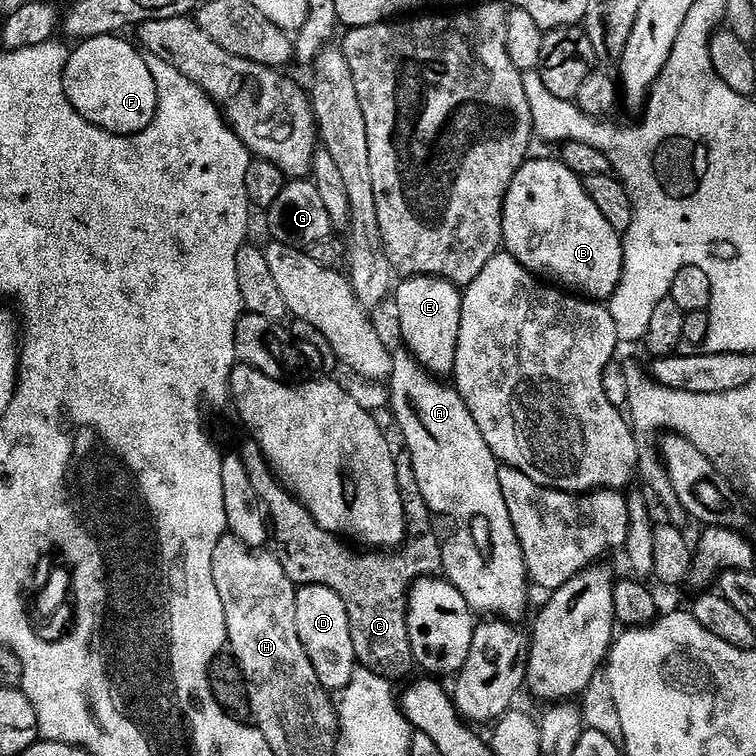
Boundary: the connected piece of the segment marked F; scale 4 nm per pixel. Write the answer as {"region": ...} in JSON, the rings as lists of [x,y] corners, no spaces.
{"region":[[[123,35],[99,36],[89,40],[81,40],[69,51],[66,70],[64,71],[64,89],[66,98],[90,122],[102,132],[111,132],[113,136],[133,136],[136,132],[144,132],[154,122],[158,93],[155,90],[154,76],[144,61],[145,53],[135,43],[127,44]]]}

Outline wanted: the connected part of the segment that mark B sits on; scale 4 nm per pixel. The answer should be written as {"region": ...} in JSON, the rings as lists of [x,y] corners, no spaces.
{"region":[[[529,158],[520,167],[518,174],[514,174],[514,182],[510,182],[510,190],[506,194],[506,202],[504,203],[503,247],[527,272],[531,272],[533,276],[541,281],[555,282],[561,289],[567,290],[572,294],[579,294],[581,297],[593,302],[607,302],[611,300],[620,285],[622,270],[624,269],[624,241],[621,233],[616,232],[614,226],[610,226],[610,222],[606,222],[606,218],[602,218],[602,213],[598,211],[598,206],[594,206],[594,202],[590,202],[590,194],[586,194],[583,179],[575,176],[564,165],[563,160],[559,158],[553,158],[553,160],[535,160],[535,158]]]}

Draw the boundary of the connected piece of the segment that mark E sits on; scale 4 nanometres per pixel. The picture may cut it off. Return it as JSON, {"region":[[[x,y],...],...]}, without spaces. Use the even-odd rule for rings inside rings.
{"region":[[[409,276],[399,282],[394,298],[396,294],[396,320],[400,323],[403,347],[433,376],[451,377],[458,354],[458,330],[462,326],[461,289],[437,276]]]}

